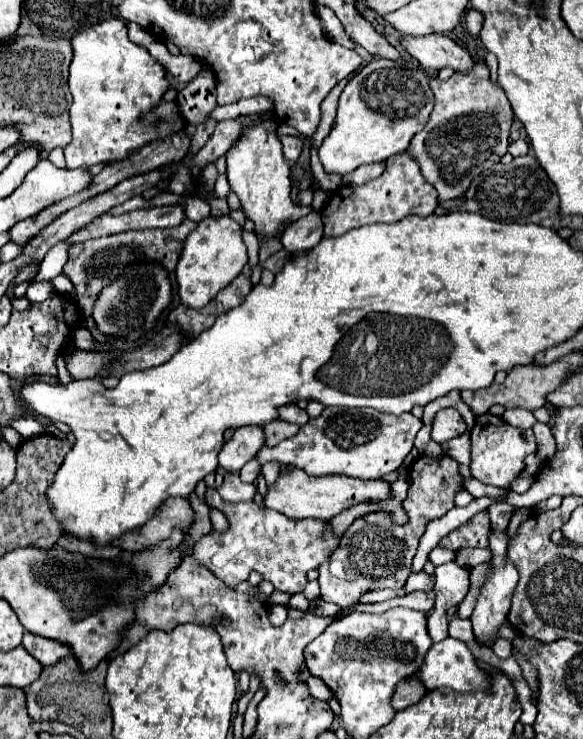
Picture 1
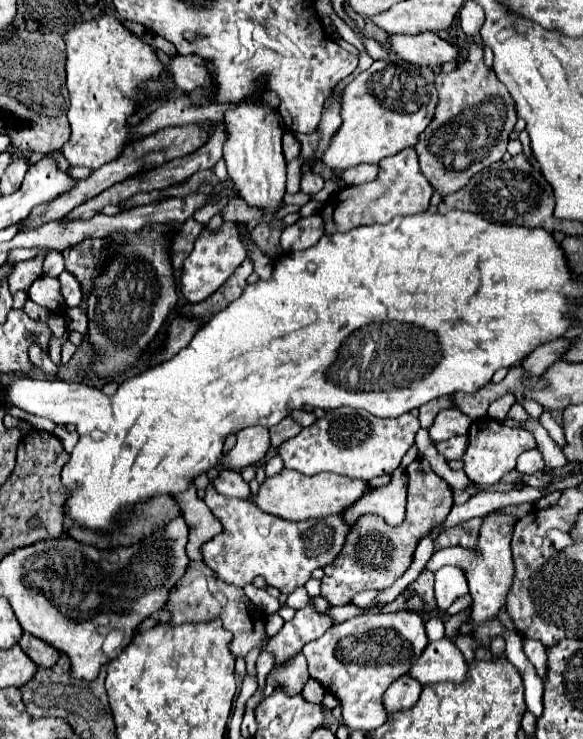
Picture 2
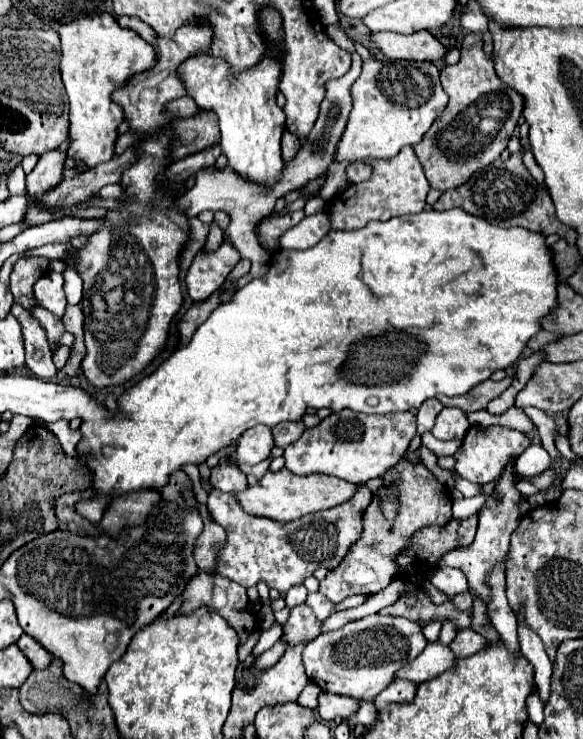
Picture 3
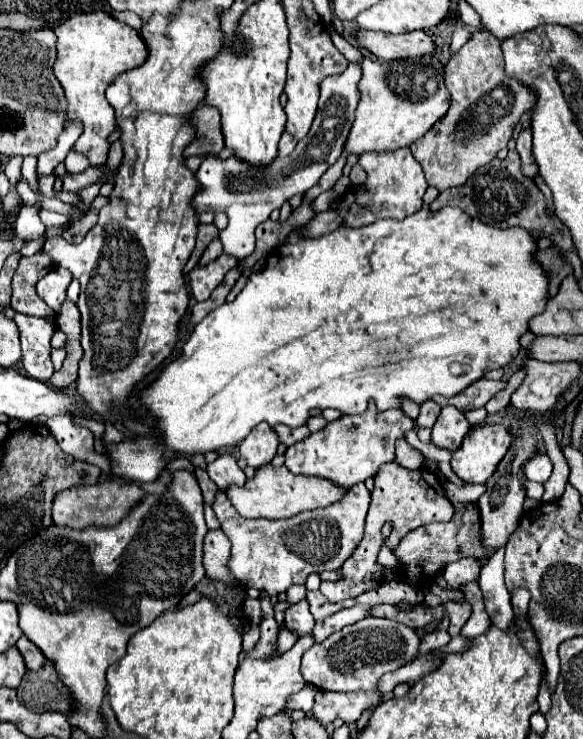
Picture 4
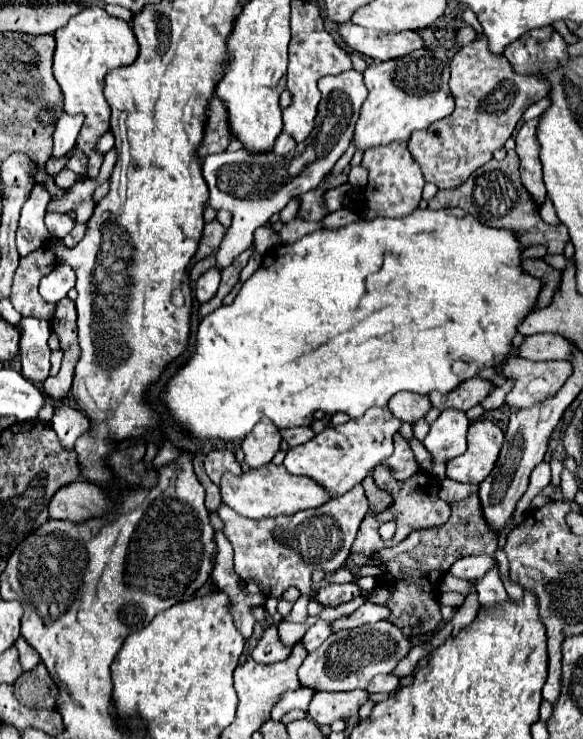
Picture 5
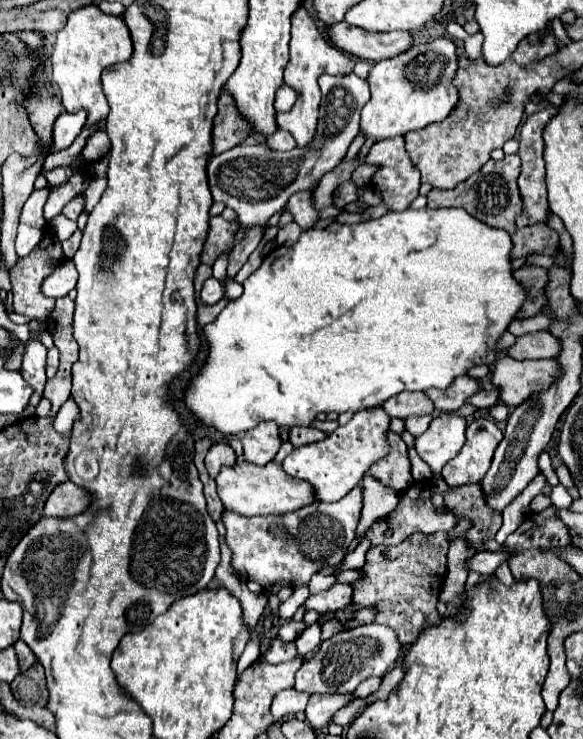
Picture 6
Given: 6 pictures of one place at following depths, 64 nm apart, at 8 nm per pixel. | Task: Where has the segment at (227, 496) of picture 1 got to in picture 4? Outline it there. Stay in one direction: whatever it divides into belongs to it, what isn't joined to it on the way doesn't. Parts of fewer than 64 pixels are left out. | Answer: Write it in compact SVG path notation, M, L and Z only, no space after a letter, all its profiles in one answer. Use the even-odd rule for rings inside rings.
M228 452L218 454L218 458L214 462L206 464L206 472L220 490L228 488L230 484L240 484L242 486L246 482L246 476L244 476L242 468L236 464L236 458Z

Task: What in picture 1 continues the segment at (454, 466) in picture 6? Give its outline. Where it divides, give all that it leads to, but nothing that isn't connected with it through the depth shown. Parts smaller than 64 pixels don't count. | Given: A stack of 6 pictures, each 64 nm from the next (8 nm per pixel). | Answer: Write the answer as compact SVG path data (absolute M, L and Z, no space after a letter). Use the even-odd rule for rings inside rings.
M492 414L478 416L478 420L474 422L470 430L470 440L472 440L472 450L470 450L472 452L472 460L470 460L472 478L480 480L482 484L500 486L500 488L510 486L512 480L524 470L526 454L536 452L536 440L530 428L528 430L514 428L506 424L502 418L492 416Z

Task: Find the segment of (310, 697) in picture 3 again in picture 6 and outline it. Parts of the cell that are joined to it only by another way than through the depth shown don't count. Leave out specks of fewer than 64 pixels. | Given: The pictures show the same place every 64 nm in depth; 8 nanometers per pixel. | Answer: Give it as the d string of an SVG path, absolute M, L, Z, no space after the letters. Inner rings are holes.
M294 688L290 690L282 690L274 696L272 700L272 716L276 720L280 720L284 714L290 714L290 712L302 712L306 708L306 702L308 702L308 694L304 692L298 692Z

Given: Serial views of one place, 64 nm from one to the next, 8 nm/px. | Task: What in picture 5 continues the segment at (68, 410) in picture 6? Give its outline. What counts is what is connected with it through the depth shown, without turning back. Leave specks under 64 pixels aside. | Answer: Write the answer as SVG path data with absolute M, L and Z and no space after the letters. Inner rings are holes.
M62 404L60 408L56 408L50 426L54 428L54 432L58 434L60 442L66 448L74 448L76 438L86 434L88 428L90 428L88 418L80 410L76 410L76 408L68 406L68 404Z

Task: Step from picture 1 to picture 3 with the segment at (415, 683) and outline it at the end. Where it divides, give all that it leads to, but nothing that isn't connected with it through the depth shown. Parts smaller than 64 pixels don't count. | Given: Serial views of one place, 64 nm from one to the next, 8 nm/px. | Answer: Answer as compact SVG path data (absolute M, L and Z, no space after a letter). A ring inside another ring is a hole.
M396 680L392 682L384 692L380 692L380 696L376 696L374 704L378 710L386 708L388 704L402 704L402 702L412 702L416 694L416 684L410 680Z

